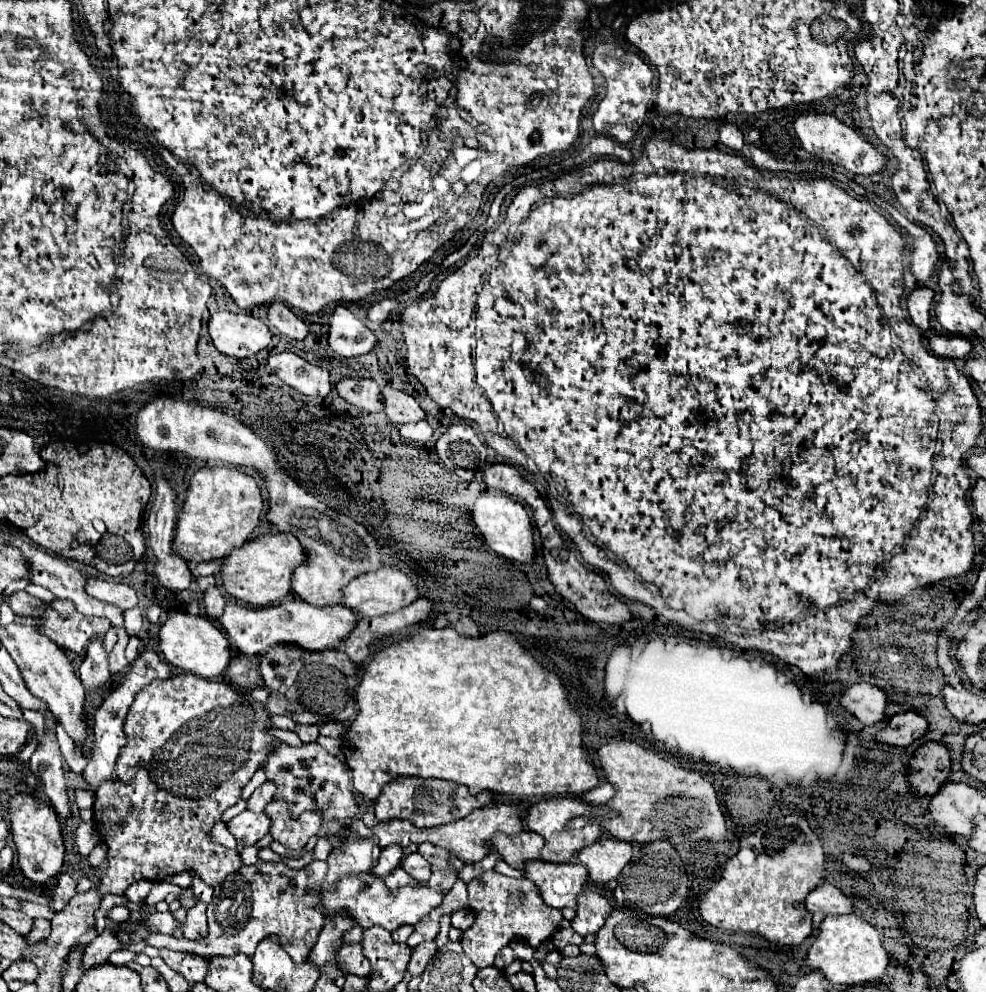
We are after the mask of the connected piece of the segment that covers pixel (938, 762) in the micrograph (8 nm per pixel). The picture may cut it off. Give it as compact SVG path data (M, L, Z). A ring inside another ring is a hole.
M925 742L909 760L907 782L915 794L933 796L937 786L947 780L949 770L951 760L945 746L937 746L937 742Z

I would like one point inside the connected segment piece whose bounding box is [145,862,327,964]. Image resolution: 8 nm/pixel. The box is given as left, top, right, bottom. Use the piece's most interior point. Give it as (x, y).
(265, 899)

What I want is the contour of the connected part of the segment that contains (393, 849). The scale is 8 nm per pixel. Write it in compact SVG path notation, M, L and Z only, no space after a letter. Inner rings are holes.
M387 846L385 850L381 850L381 858L377 862L377 868L373 866L373 876L387 876L391 874L401 862L401 846Z

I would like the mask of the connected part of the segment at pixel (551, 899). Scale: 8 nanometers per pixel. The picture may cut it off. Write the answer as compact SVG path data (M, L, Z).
M527 860L523 876L529 878L547 906L577 908L577 894L583 892L587 870L581 864L553 864L541 860Z

